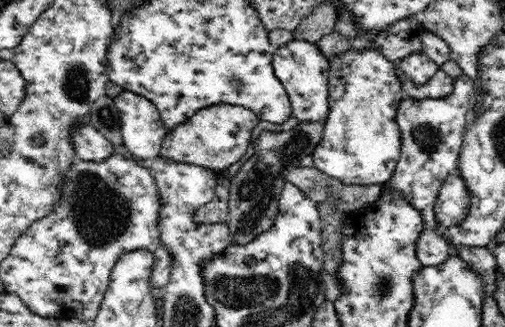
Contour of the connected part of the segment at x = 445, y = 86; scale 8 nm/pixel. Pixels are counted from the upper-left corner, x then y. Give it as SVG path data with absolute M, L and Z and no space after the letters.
M393 62L396 69L396 74L399 75L400 82L403 83L403 92L406 97L414 99L424 98L443 98L453 90L454 78L447 75L442 69L435 72L429 77L427 82L417 84L409 81L403 71L397 66L397 62Z

